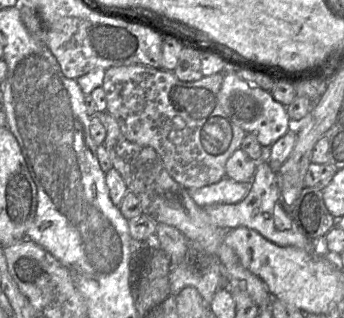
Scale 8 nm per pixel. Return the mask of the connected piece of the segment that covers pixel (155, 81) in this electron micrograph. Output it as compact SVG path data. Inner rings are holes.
M143 64L113 66L105 70L102 88L106 94L106 111L117 121L124 137L141 146L152 147L160 156L169 175L182 187L196 189L225 177L225 165L234 151L240 149L247 133L238 127L218 101L223 72L191 82L179 80L172 71Z

